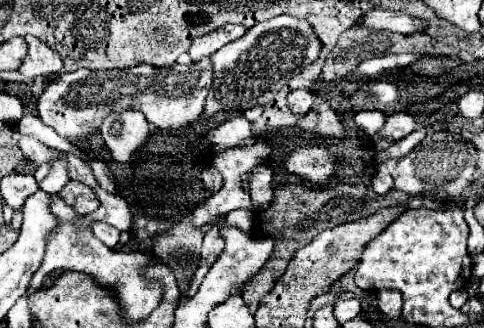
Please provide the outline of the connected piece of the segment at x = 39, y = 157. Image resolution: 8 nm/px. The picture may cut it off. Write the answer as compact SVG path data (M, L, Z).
M22 136L20 138L20 148L24 152L24 156L36 164L46 164L46 162L52 162L56 158L60 158L60 152L38 142L36 138L32 136Z

